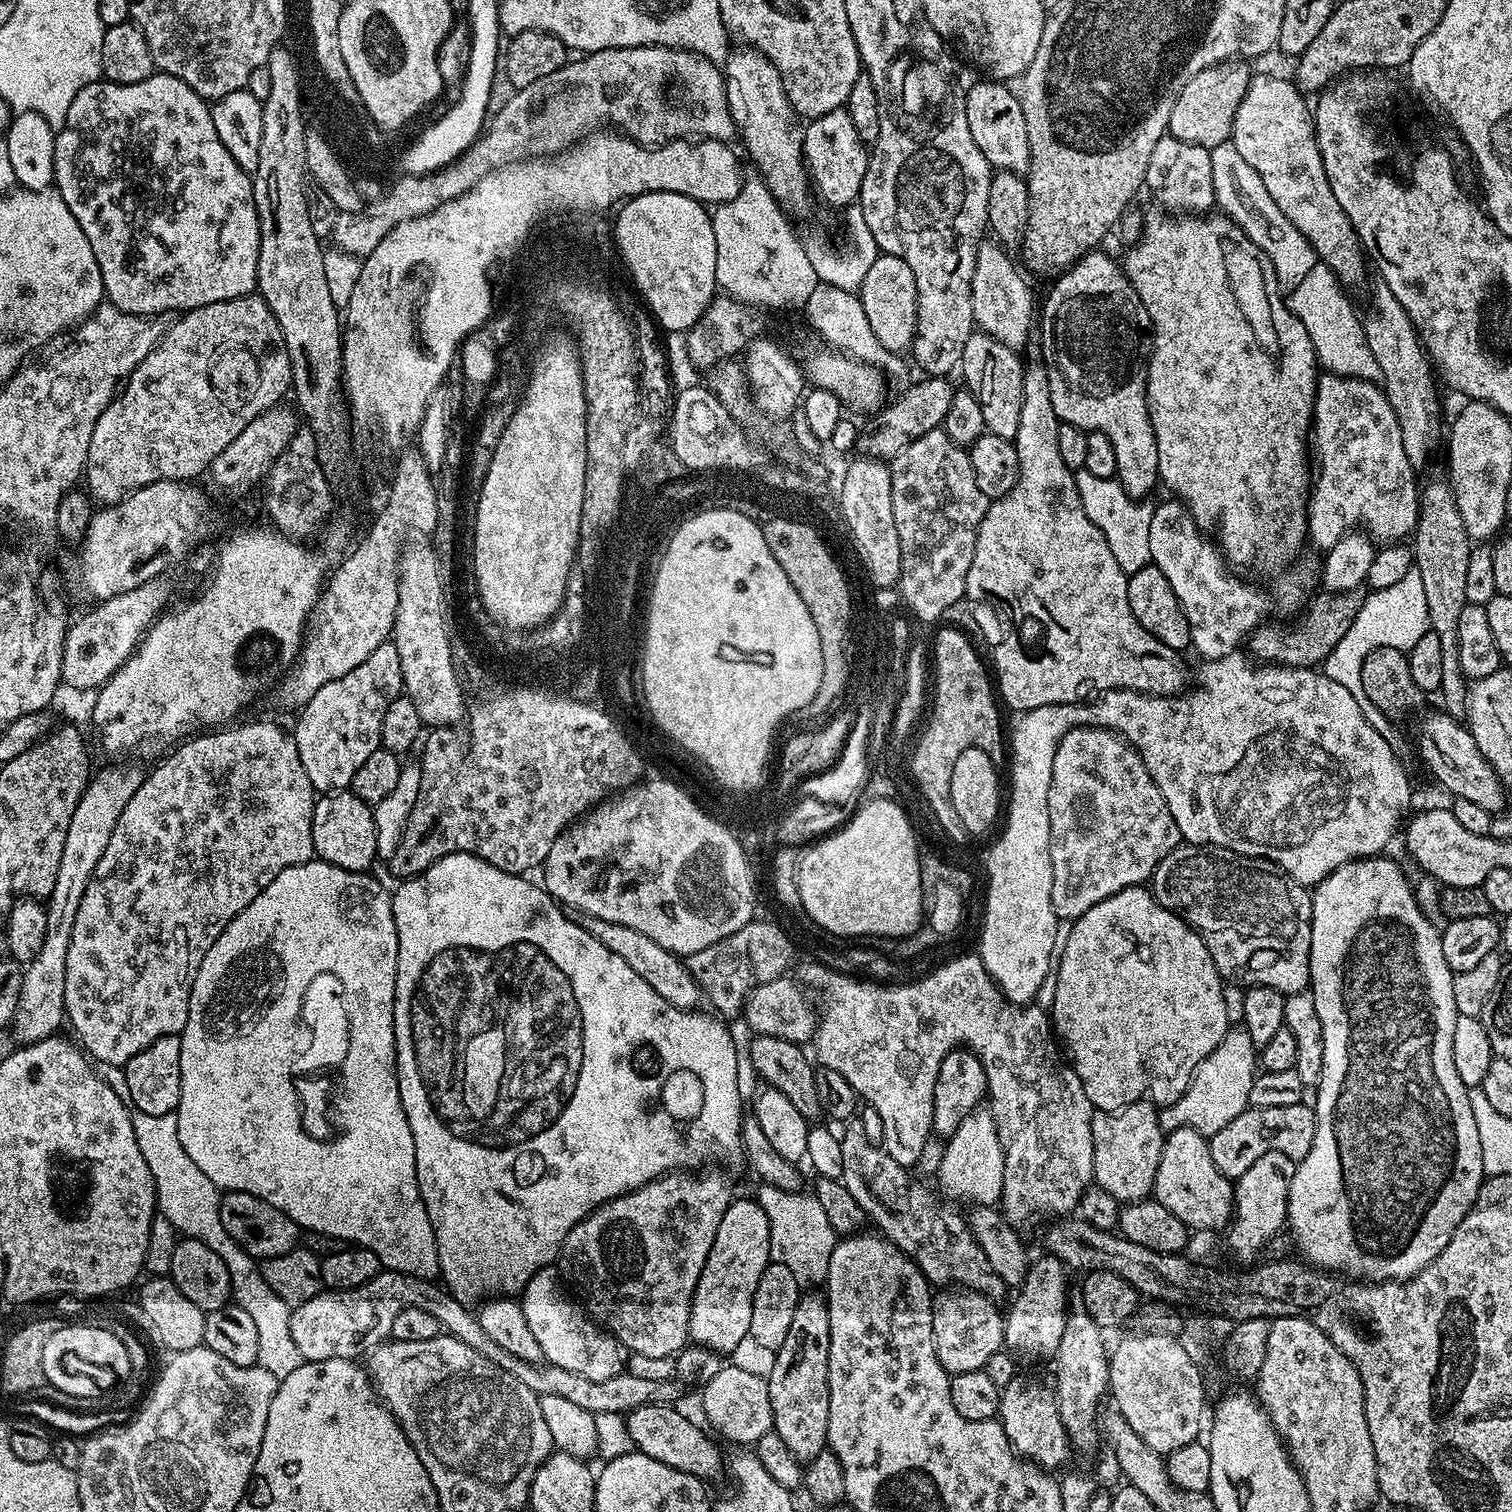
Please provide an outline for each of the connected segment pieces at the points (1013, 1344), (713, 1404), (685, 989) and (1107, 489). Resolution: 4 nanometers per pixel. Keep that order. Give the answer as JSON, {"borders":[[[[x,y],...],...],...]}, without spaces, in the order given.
{"borders":[[[[1043,1255],[1029,1267],[1024,1281],[1017,1289],[1017,1296],[1010,1308],[1007,1309],[1004,1323],[1005,1351],[1016,1358],[1017,1363],[1034,1366],[1045,1358],[1053,1359],[1062,1342],[1067,1316],[1068,1282],[1064,1264],[1053,1255]]],[[[726,1366],[704,1385],[702,1395],[704,1416],[712,1423],[711,1431],[721,1432],[726,1439],[740,1444],[736,1446],[755,1446],[762,1434],[773,1431],[770,1390],[767,1379],[761,1373],[759,1376],[748,1368]]],[[[576,912],[574,919],[582,926],[582,930],[598,938],[598,942],[602,942],[606,950],[618,954],[618,958],[622,958],[622,962],[626,962],[626,966],[630,966],[630,970],[638,974],[638,978],[643,978],[649,986],[654,986],[654,990],[658,990],[658,994],[662,994],[666,1002],[689,1010],[701,1007],[702,993],[698,982],[694,982],[694,974],[690,974],[687,963],[675,952],[658,946],[654,938],[646,938],[646,934],[638,934],[638,930],[630,930],[630,926],[618,926],[618,922],[606,922],[585,912]]],[[[1083,470],[1076,472],[1078,498],[1082,498],[1082,510],[1086,510],[1086,518],[1102,530],[1106,542],[1110,542],[1110,550],[1114,558],[1118,558],[1118,566],[1129,574],[1142,570],[1152,563],[1150,558],[1150,518],[1153,505],[1144,500],[1133,500],[1115,478],[1097,478]]]]}

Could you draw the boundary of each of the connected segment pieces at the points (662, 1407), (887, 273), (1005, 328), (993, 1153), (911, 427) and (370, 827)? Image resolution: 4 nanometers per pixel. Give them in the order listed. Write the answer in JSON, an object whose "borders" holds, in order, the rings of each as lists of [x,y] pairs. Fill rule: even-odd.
{"borders":[[[[647,1404],[646,1406],[638,1406],[633,1412],[627,1413],[628,1436],[636,1443],[633,1444],[635,1451],[646,1454],[666,1466],[674,1466],[674,1470],[682,1470],[691,1476],[698,1476],[705,1482],[716,1480],[720,1475],[723,1477],[726,1472],[725,1453],[720,1453],[719,1446],[711,1440],[713,1437],[707,1431],[704,1433],[690,1417],[683,1416],[678,1409],[679,1407],[670,1404]]],[[[880,254],[866,273],[858,291],[862,306],[865,307],[870,330],[887,350],[904,354],[911,349],[916,337],[916,315],[918,314],[918,294],[914,274],[902,258]]],[[[995,238],[981,239],[976,251],[976,261],[974,262],[974,278],[972,279],[970,302],[974,306],[974,324],[979,331],[998,338],[998,342],[1002,342],[1006,346],[1020,350],[1023,349],[1023,344],[1031,336],[1033,339],[1034,325],[1038,320],[1038,300],[1032,297],[1032,288],[1024,281],[1025,273],[1023,271],[1021,271],[1022,273],[1016,272],[1011,258],[1007,255],[1011,256],[1005,251],[999,240]]],[[[987,1107],[977,1108],[962,1121],[962,1126],[958,1126],[958,1130],[947,1137],[944,1152],[938,1181],[941,1190],[950,1199],[965,1200],[968,1206],[996,1206],[1001,1203],[1004,1152],[995,1119]]],[[[923,377],[912,385],[894,403],[883,407],[874,417],[870,426],[857,435],[855,453],[867,459],[891,460],[915,438],[941,427],[950,410],[955,387],[947,377]]],[[[350,790],[321,795],[314,806],[312,833],[316,856],[328,864],[351,872],[368,872],[372,863],[377,863],[377,839],[373,805],[362,802]]]]}

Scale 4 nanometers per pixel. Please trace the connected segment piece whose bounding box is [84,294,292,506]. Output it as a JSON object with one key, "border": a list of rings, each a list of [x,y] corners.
{"border":[[[259,294],[198,306],[177,315],[169,323],[167,332],[164,333],[164,337],[161,338],[155,350],[150,354],[146,354],[146,358],[142,358],[142,362],[138,362],[138,366],[126,378],[119,394],[108,404],[106,410],[99,416],[98,422],[95,423],[90,438],[90,448],[87,450],[87,462],[84,471],[84,482],[88,484],[86,490],[89,497],[95,503],[107,506],[116,504],[138,489],[150,486],[154,482],[162,482],[163,480],[192,482],[197,479],[195,476],[203,477],[208,471],[208,465],[214,462],[214,458],[218,458],[218,454],[222,454],[222,450],[226,450],[226,446],[230,446],[230,442],[234,442],[234,438],[238,438],[238,434],[242,434],[242,430],[246,430],[246,426],[250,426],[250,422],[254,418],[260,416],[268,408],[279,405],[283,401],[280,399],[284,395],[289,395],[291,387],[291,362],[287,356],[286,342],[283,341],[282,330],[278,326],[278,318],[274,318],[270,306],[266,306],[266,302]]]}

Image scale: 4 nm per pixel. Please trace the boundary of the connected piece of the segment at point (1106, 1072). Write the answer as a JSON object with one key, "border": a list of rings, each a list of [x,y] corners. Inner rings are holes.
{"border":[[[1144,886],[1118,890],[1118,894],[1110,894],[1110,898],[1098,902],[1098,906],[1090,906],[1086,914],[1071,921],[1069,928],[1072,929],[1069,930],[1065,940],[1063,937],[1062,947],[1058,952],[1058,963],[1054,968],[1056,989],[1052,992],[1050,1019],[1054,1025],[1055,1035],[1062,1041],[1067,1059],[1073,1070],[1077,1072],[1078,1078],[1082,1080],[1082,1086],[1085,1087],[1092,1106],[1101,1112],[1116,1112],[1119,1108],[1125,1108],[1126,1105],[1139,1100],[1149,1100],[1157,1106],[1176,1103],[1176,1100],[1182,1098],[1182,1094],[1188,1089],[1188,1083],[1192,1080],[1196,1067],[1208,1057],[1210,1050],[1214,1050],[1214,1046],[1218,1046],[1218,1042],[1222,1042],[1230,1027],[1228,1000],[1224,997],[1226,984],[1220,979],[1204,937],[1195,928],[1189,926],[1177,912],[1166,910],[1166,906],[1159,904],[1151,891]]]}

